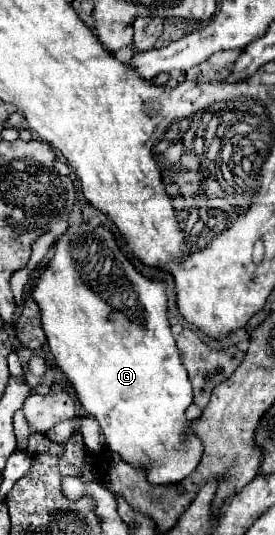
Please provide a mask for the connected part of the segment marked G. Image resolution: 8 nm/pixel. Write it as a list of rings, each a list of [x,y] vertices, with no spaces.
[[[81,224],[81,226],[69,226],[67,232],[63,236],[59,236],[59,240],[55,244],[55,256],[53,256],[53,260],[49,262],[49,266],[45,270],[41,270],[37,274],[33,298],[39,304],[41,314],[43,314],[43,330],[45,330],[47,342],[49,342],[49,350],[51,350],[51,354],[53,354],[59,370],[73,384],[73,388],[75,388],[75,392],[79,396],[81,406],[87,410],[89,416],[93,416],[99,422],[101,432],[105,436],[105,446],[111,452],[119,454],[123,462],[127,462],[127,464],[131,464],[135,468],[143,468],[145,474],[147,474],[147,480],[151,484],[159,484],[159,486],[179,484],[185,476],[189,476],[197,468],[197,464],[201,462],[203,444],[201,444],[199,436],[191,430],[189,420],[185,416],[187,408],[193,404],[193,388],[191,388],[191,382],[187,378],[187,370],[185,370],[185,366],[183,366],[183,362],[179,358],[179,350],[177,350],[177,344],[173,340],[173,334],[171,334],[171,328],[169,328],[169,322],[167,322],[165,284],[141,276],[133,268],[133,264],[125,258],[125,254],[119,250],[117,240],[113,238],[113,234],[107,228],[103,228],[103,226],[91,228],[89,224]]]

